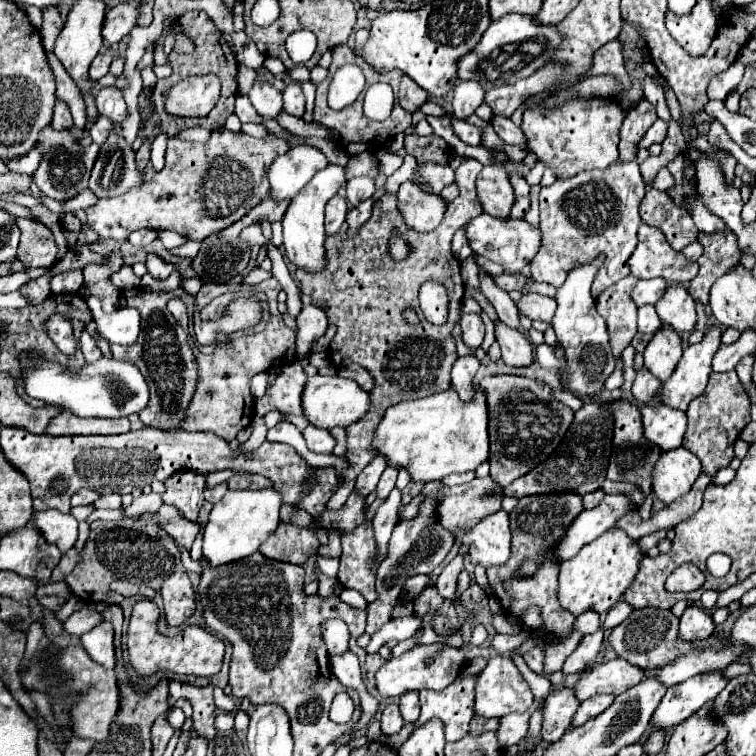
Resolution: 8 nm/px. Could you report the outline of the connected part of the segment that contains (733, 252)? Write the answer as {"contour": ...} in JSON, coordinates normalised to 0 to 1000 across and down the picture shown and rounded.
{"contour":[[[925,307],[925,323],[930,325],[930,339],[925,347],[925,362],[911,373],[911,386],[917,397],[933,399],[938,392],[938,381],[956,360],[967,357],[978,347],[978,328],[972,323],[972,310],[962,307],[943,307],[933,310]]]}

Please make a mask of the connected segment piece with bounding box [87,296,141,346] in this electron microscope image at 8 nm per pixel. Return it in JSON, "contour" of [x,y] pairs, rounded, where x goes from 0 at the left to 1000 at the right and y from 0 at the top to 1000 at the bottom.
{"contour":[[[126,392],[115,394],[115,402],[126,418],[128,434],[134,439],[134,444],[144,452],[144,455],[176,455],[184,444],[187,437],[187,421],[184,413],[177,407],[157,407],[149,415],[139,415],[134,410],[134,399]]]}

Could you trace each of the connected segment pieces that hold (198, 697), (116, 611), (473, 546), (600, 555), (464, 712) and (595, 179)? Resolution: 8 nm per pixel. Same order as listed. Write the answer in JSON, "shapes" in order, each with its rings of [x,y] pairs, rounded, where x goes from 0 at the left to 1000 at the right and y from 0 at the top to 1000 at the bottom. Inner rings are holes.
{"shapes":[[[[224,902],[224,931],[234,929],[237,923],[247,923],[255,931],[255,966],[263,968],[271,979],[287,971],[282,960],[282,907],[255,907],[242,902]]],[[[149,802],[149,804],[139,807],[134,815],[139,820],[149,823],[149,828],[152,828],[152,860],[157,860],[157,852],[160,852],[160,828],[163,828],[163,807],[157,802]]],[[[668,675],[647,680],[626,698],[604,704],[602,714],[618,722],[626,746],[660,749],[673,741],[673,680]]],[[[813,696],[806,698],[790,714],[771,722],[763,735],[742,743],[739,780],[737,780],[739,799],[753,810],[758,810],[761,815],[774,810],[776,804],[803,810],[824,791],[824,783],[840,767],[848,738],[853,738],[853,730],[848,728],[845,714],[832,712],[821,698]]],[[[634,892],[612,894],[602,899],[583,915],[557,913],[557,947],[549,960],[562,958],[570,950],[581,950],[589,958],[591,981],[602,981],[620,968],[620,955],[626,950],[628,931],[628,905]]],[[[843,212],[811,214],[803,222],[787,222],[766,228],[763,233],[734,238],[729,246],[716,249],[713,278],[718,299],[718,328],[702,347],[702,365],[710,373],[726,373],[739,381],[747,373],[750,360],[761,347],[784,344],[790,336],[800,336],[800,347],[784,373],[784,394],[792,386],[824,365],[832,362],[832,339],[843,323],[845,267],[853,257],[853,241],[845,228]]]]}

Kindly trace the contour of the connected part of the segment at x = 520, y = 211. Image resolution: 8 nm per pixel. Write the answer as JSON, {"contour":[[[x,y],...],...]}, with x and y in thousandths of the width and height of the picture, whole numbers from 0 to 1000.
{"contour":[[[681,228],[673,233],[673,238],[681,251],[681,267],[676,272],[676,286],[694,286],[694,280],[700,275],[700,243],[694,241],[692,233],[687,233]]]}

